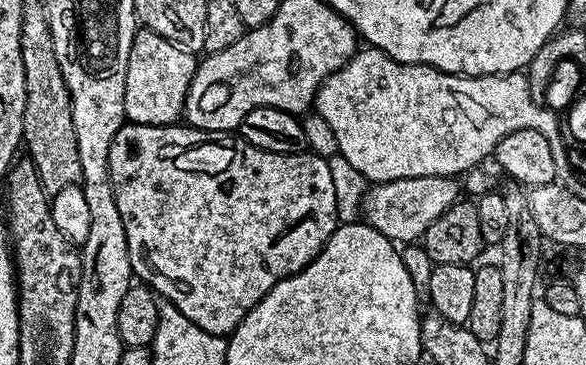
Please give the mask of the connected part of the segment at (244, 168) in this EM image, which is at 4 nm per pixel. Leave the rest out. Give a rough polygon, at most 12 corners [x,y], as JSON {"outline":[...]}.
{"outline":[[184,123],[109,152],[133,276],[228,338],[337,229],[328,160]]}

